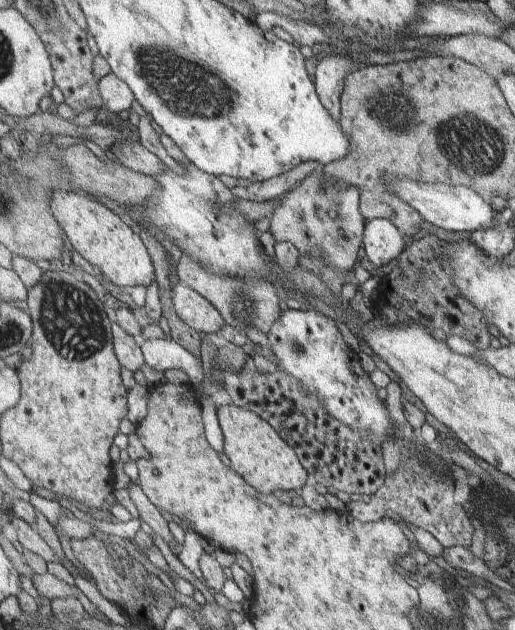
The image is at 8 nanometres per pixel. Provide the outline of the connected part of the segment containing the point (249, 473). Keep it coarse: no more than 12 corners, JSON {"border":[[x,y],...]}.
{"border":[[219,409],[224,453],[260,493],[307,484],[308,470],[266,419]]}

